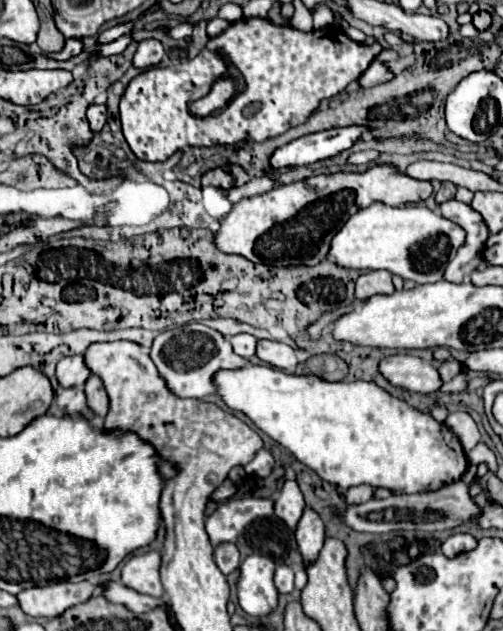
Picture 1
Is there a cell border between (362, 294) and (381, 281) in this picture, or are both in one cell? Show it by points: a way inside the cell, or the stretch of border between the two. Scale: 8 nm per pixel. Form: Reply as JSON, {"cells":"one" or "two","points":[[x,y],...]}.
{"cells":"one","points":[[371,289]]}

